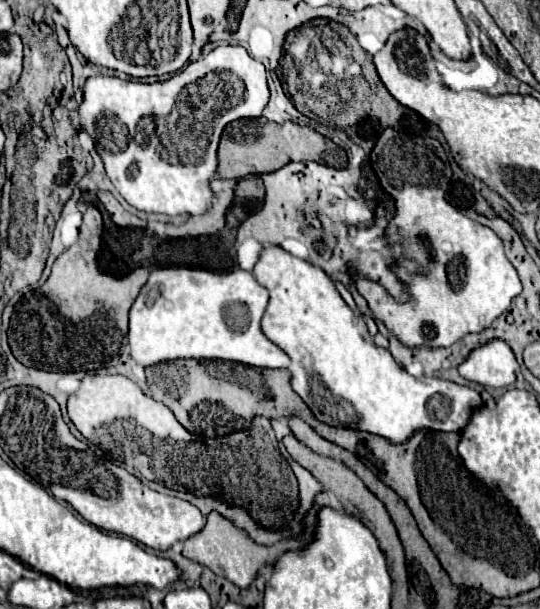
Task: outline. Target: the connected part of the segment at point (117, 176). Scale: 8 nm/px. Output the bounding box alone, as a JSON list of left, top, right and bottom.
[75,46,269,216]

